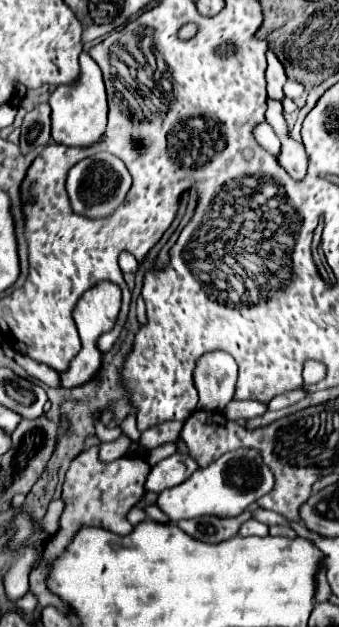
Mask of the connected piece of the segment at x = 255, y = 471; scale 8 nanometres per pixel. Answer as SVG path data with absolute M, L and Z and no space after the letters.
M236 449L224 453L212 465L198 469L190 479L180 483L178 487L166 489L158 497L158 507L176 523L180 519L194 519L204 515L214 517L236 517L244 513L252 503L256 503L262 495L272 491L274 475L270 467L262 461L260 451L256 449Z

